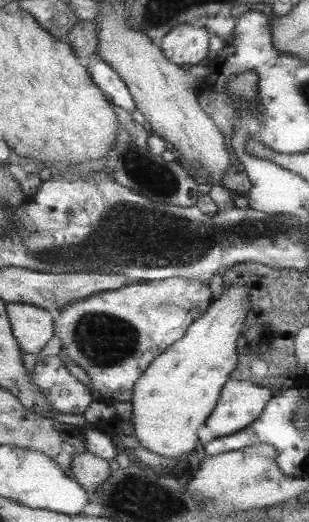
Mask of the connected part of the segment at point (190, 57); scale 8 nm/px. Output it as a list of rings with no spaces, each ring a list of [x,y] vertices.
[[[181,24],[165,38],[159,41],[163,53],[173,63],[181,65],[198,65],[212,61],[209,52],[210,31],[204,25]]]

